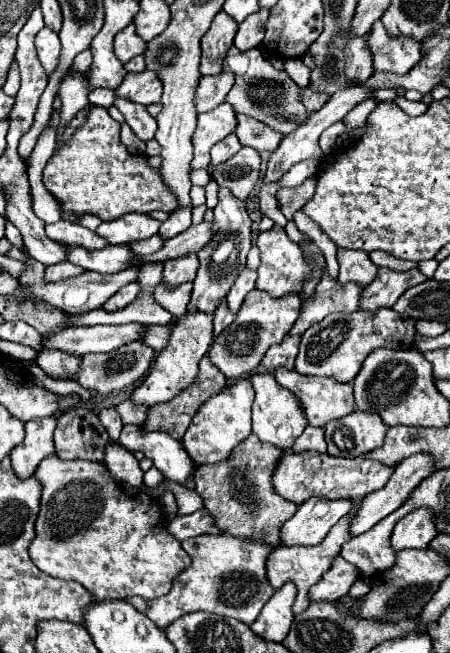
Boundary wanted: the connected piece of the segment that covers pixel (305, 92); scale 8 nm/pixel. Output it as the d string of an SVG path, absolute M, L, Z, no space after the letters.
M310 87L300 89L300 103L306 107L308 113L320 111L328 99L330 99L328 93L320 93L320 91L314 91L314 89L310 89Z

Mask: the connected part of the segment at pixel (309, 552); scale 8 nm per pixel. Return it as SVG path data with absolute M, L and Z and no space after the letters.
M356 501L356 507L350 515L346 515L346 519L340 519L332 529L330 533L324 537L322 543L318 545L312 545L312 547L278 547L274 549L270 555L268 555L268 561L266 561L266 569L268 569L268 583L272 585L274 591L278 591L286 581L294 583L298 587L298 595L296 595L296 601L292 605L292 613L294 615L300 615L304 613L308 607L310 607L310 597L308 597L308 591L314 583L320 581L320 577L330 569L332 561L338 557L342 545L346 541L350 541L350 533L348 533L348 523L350 523L350 517L356 513L358 509L358 501Z

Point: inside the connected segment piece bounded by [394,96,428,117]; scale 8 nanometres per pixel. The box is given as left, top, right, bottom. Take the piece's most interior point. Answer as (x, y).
(412, 108)

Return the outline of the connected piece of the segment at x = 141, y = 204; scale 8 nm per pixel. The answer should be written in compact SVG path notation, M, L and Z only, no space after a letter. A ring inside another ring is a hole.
M92 105L86 123L78 127L66 145L48 161L43 183L60 203L60 217L70 223L78 223L86 213L102 221L112 221L132 211L174 211L174 197L166 191L158 169L148 167L144 155L128 153L120 141L120 123L116 123L106 109L96 105Z

